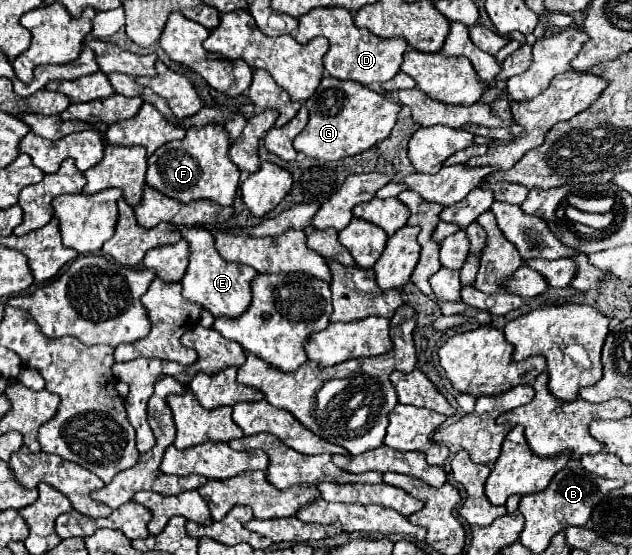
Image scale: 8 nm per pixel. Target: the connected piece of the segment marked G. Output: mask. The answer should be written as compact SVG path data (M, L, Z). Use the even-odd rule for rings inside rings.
M323 77L315 95L305 101L305 107L309 109L309 123L295 137L293 147L319 161L335 161L367 151L391 133L397 123L397 113L401 111L401 105L385 95L361 83L339 81L335 77Z

